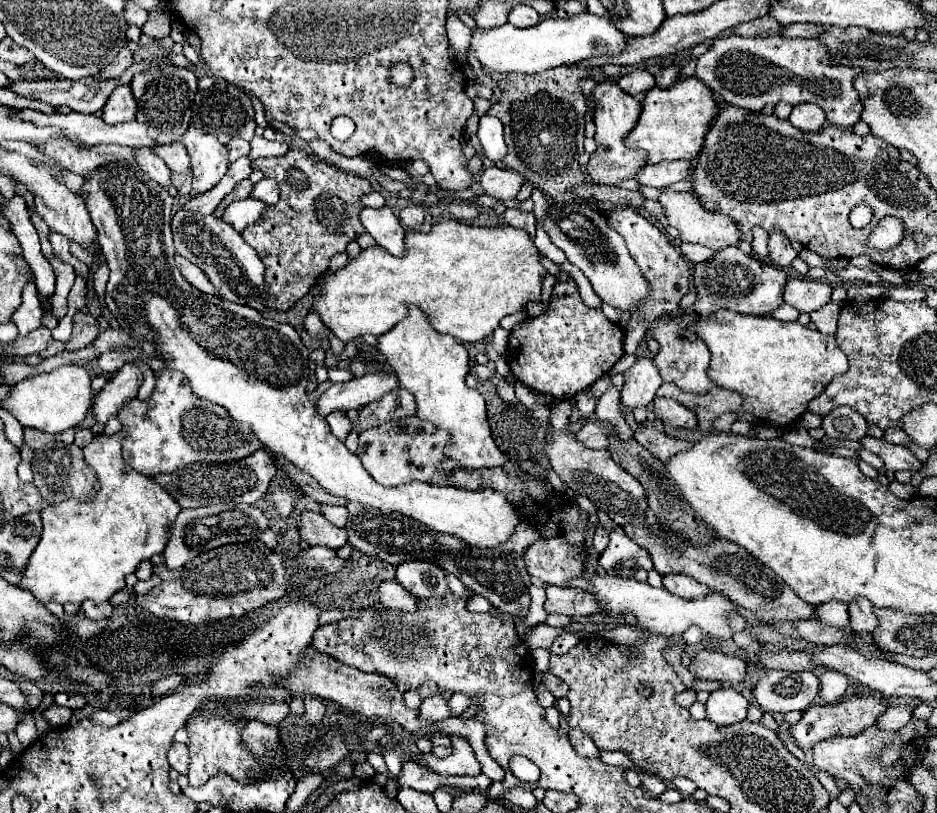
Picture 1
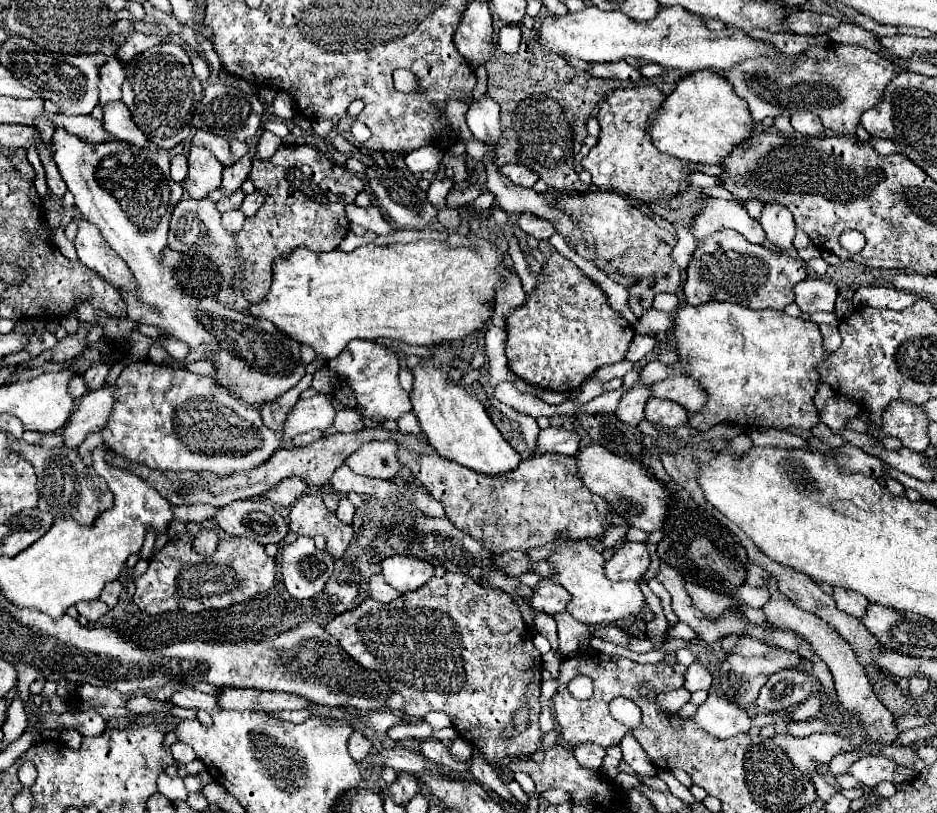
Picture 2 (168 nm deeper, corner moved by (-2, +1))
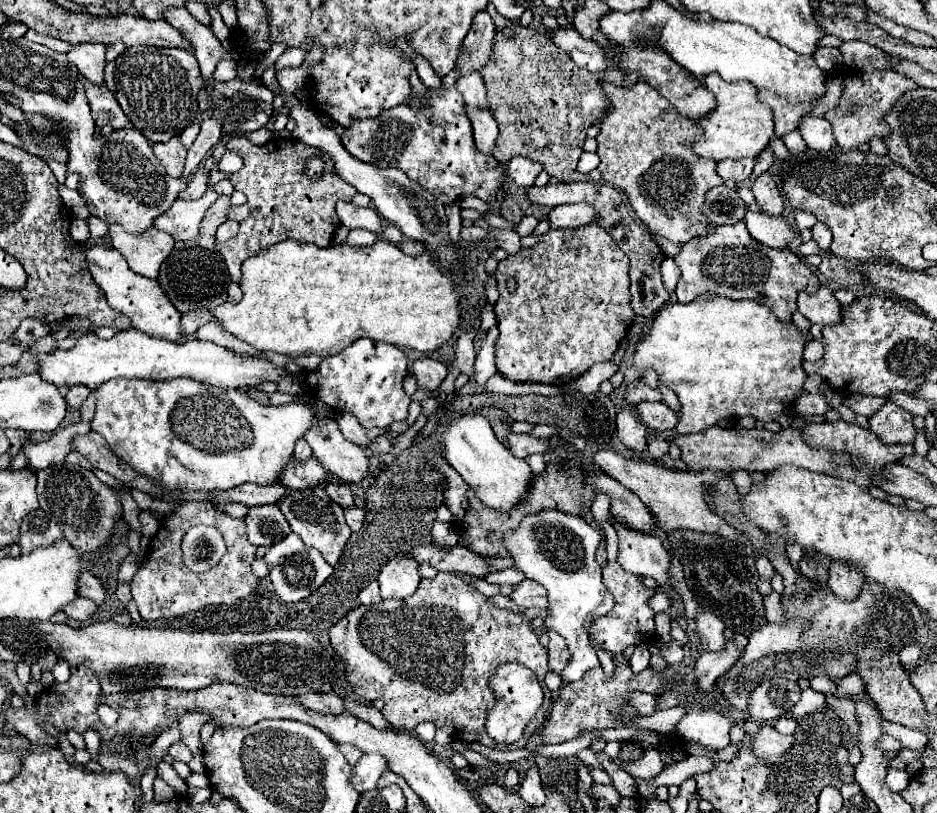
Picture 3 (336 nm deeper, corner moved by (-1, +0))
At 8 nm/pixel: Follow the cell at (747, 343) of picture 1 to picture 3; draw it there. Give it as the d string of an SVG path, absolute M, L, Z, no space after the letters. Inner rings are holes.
M705 292L701 296L697 296L693 302L689 304L679 304L679 302L673 302L673 304L665 304L657 316L653 318L647 334L637 342L635 346L635 352L631 356L631 364L637 372L645 372L645 370L655 370L657 372L657 378L661 384L665 384L667 388L671 388L677 396L679 396L679 402L681 402L681 420L679 424L675 426L675 430L679 434L693 434L693 432L701 432L709 426L715 426L717 420L721 418L727 418L727 416L755 416L757 420L761 422L771 422L775 420L779 414L783 412L791 412L793 410L793 404L797 400L797 396L801 394L803 390L803 384L805 384L805 370L801 366L803 362L803 350L805 350L805 344L811 340L811 336L805 332L801 334L793 324L785 324L785 322L779 322L773 312L769 312L765 306L757 306L753 300L731 300L731 298L725 298L725 296L719 296L719 294L711 294L711 292Z

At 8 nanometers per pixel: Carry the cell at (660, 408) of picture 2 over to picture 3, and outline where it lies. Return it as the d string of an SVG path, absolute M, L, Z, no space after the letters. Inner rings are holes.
M641 402L635 406L639 420L651 430L673 430L677 426L677 414L663 402Z

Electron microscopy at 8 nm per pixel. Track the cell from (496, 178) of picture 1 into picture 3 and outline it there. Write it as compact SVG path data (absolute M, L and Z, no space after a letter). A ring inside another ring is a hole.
M517 156L507 164L507 176L525 188L533 186L533 182L541 170L543 170L543 166L539 162L533 162L531 158L525 158L525 156Z

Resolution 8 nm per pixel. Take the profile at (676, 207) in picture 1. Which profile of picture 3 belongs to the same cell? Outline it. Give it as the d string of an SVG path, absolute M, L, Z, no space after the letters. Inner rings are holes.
M747 212L745 224L749 234L771 248L785 248L795 238L795 228L785 216L765 216L763 212Z

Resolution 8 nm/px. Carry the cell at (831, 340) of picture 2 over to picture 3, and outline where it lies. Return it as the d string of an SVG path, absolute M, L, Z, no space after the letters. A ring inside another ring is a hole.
M811 340L811 342L805 346L803 358L809 360L809 362L821 360L821 358L823 358L823 342L821 342L821 340Z

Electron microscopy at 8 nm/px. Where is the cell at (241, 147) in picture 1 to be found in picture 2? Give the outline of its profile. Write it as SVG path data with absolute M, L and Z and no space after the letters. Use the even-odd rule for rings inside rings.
M198 131L192 139L192 143L198 143L198 145L204 145L208 147L224 167L230 167L232 165L232 151L230 151L230 143L222 137L216 137L216 135L210 135L206 131Z

